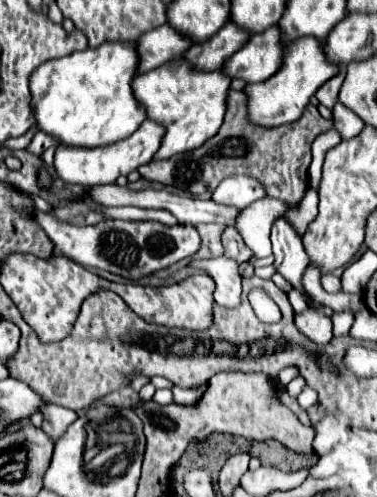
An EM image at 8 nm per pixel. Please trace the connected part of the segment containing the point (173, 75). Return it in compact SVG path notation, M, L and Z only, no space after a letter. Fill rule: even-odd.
M173 59L157 69L137 75L133 83L135 97L147 107L149 119L155 119L167 129L155 159L169 159L171 155L197 149L211 139L223 123L229 87L231 77L223 71L199 71L187 63L187 59Z

